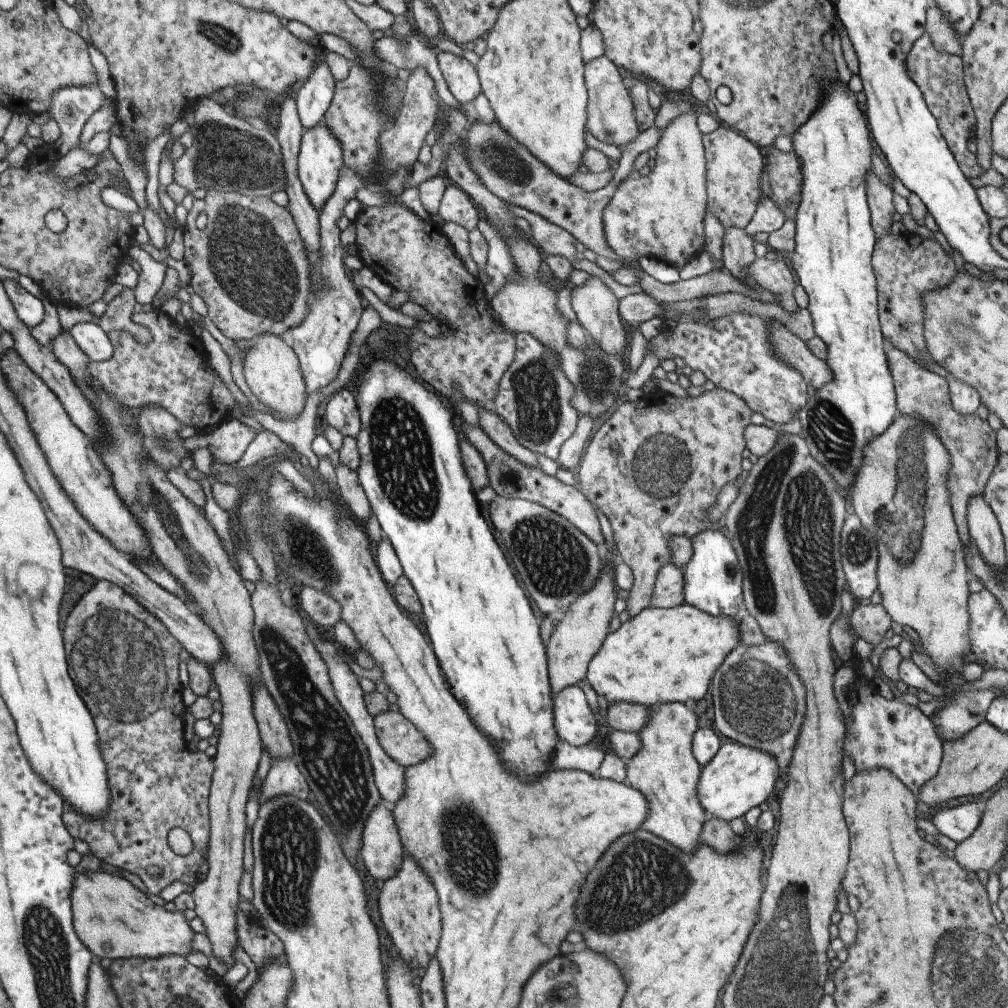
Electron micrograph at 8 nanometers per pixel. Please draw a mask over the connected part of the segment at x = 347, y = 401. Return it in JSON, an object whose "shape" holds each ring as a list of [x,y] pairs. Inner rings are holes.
{"shape":[[[344,388],[330,394],[322,405],[321,422],[336,428],[344,438],[356,438],[361,429],[361,420],[355,395]]]}

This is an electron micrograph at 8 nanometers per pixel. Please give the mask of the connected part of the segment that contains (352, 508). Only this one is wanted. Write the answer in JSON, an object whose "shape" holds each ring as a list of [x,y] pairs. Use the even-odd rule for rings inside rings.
{"shape":[[[340,463],[335,468],[335,473],[340,496],[346,502],[345,507],[355,520],[360,521],[364,525],[368,522],[368,518],[373,512],[366,492],[364,492],[364,488],[360,484],[357,470],[350,470],[346,464]]]}

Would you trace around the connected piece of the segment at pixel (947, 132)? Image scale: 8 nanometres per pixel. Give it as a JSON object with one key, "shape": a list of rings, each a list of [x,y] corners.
{"shape":[[[924,33],[908,52],[906,68],[910,78],[919,85],[930,112],[936,117],[942,136],[954,155],[954,160],[959,164],[960,170],[969,179],[982,176],[984,170],[980,168],[976,155],[968,150],[968,142],[975,137],[974,126],[977,125],[977,120],[967,93],[962,57],[942,54],[940,50],[936,50],[930,36]]]}

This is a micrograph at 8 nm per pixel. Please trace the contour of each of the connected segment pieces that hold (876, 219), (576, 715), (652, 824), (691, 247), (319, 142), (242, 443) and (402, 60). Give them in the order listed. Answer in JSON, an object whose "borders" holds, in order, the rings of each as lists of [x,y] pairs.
{"borders":[[[[868,172],[866,178],[867,202],[871,212],[871,223],[875,238],[884,238],[890,234],[890,226],[894,222],[893,189],[886,186],[874,172]]],[[[581,684],[567,686],[554,697],[554,730],[564,742],[577,747],[590,744],[598,732],[598,720],[599,717],[592,712],[586,701]]],[[[682,702],[656,704],[649,709],[650,718],[638,732],[642,746],[627,762],[626,778],[628,784],[640,790],[648,802],[648,816],[642,829],[660,836],[686,854],[692,854],[702,841],[701,834],[708,816],[696,792],[702,772],[692,750],[698,716],[693,708],[687,708]]],[[[684,114],[670,122],[662,129],[662,138],[656,146],[654,170],[643,176],[638,170],[632,169],[630,176],[618,184],[612,200],[604,208],[602,224],[606,244],[624,259],[639,259],[640,257],[656,258],[676,269],[684,268],[688,261],[698,255],[705,244],[704,218],[707,211],[707,176],[706,157],[702,138],[704,135],[698,128],[697,115]]],[[[325,123],[303,132],[298,155],[298,178],[310,202],[319,211],[334,194],[341,168],[344,166],[343,147]]],[[[228,416],[214,430],[185,439],[184,446],[192,453],[200,447],[208,448],[214,459],[232,466],[242,458],[246,448],[254,440],[252,426],[252,422],[240,422]]],[[[410,34],[410,38],[404,42],[394,37],[383,37],[376,40],[373,50],[378,58],[391,63],[398,69],[426,68],[434,80],[436,92],[442,103],[451,108],[461,108],[460,102],[454,98],[444,80],[439,68],[437,53],[432,47],[428,48],[423,45],[417,36]]]]}

